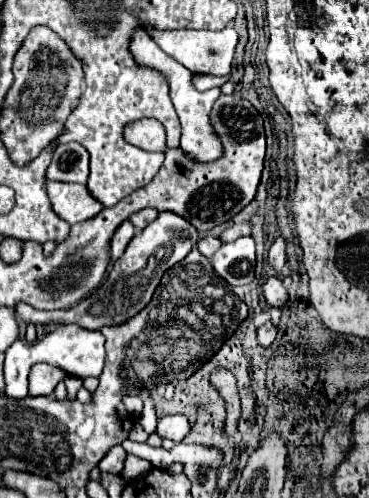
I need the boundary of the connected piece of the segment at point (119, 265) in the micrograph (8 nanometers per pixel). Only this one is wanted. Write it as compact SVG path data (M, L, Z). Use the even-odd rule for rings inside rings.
M159 212L159 216L147 224L139 234L131 238L127 244L123 256L113 264L107 280L95 290L95 294L89 294L85 300L81 300L77 306L67 308L67 310L53 310L53 312L43 312L35 310L29 304L17 304L17 314L23 318L27 324L77 324L81 328L89 330L99 330L105 324L121 324L129 318L133 318L137 312L141 312L147 302L151 300L163 272L171 268L173 264L181 262L193 248L193 242L197 244L197 228L191 226L183 216L175 212ZM153 256L153 262L149 258Z

